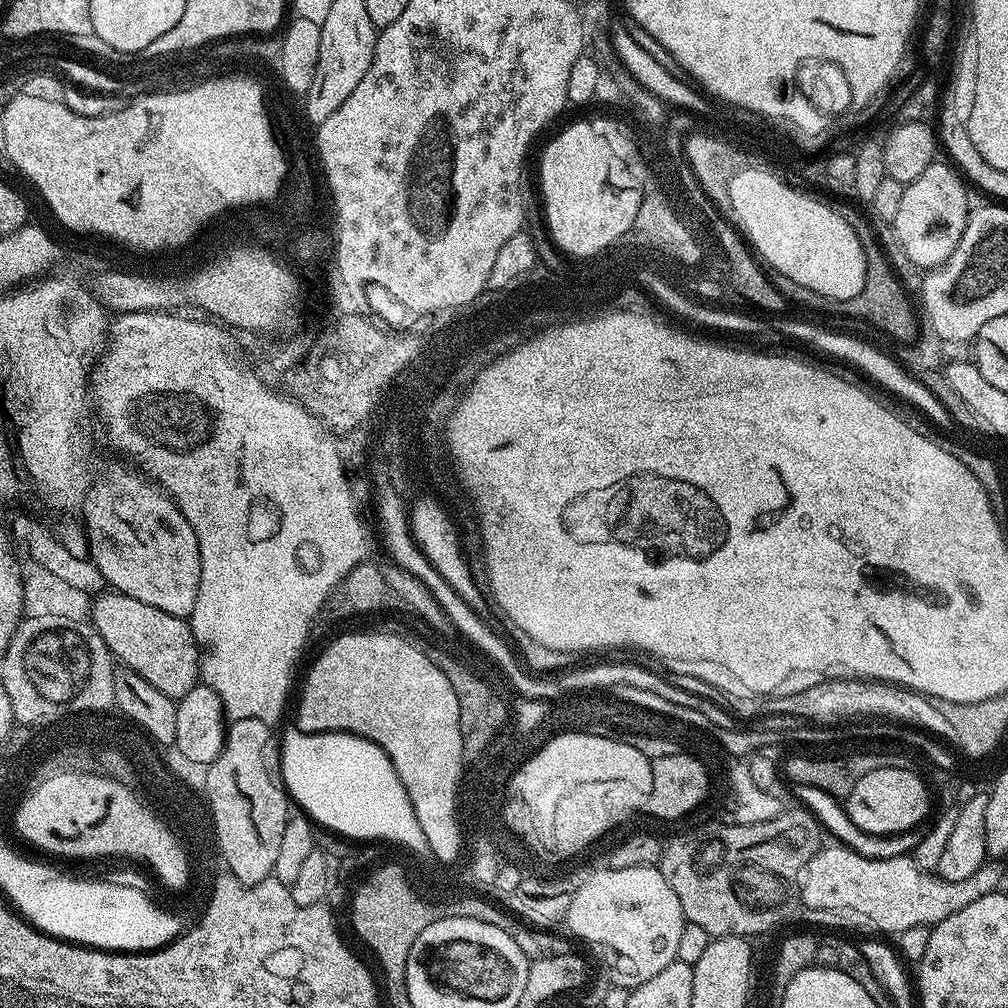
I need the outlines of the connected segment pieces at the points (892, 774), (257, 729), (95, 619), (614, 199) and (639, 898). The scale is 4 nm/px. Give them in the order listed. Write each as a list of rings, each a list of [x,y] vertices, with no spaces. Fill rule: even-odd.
[[[911,767],[878,769],[862,777],[846,801],[848,816],[854,824],[870,834],[886,836],[917,827],[928,812],[928,792],[913,772]]]
[[[242,718],[241,720],[231,721],[227,725],[224,733],[224,745],[218,754],[218,758],[214,758],[214,762],[207,765],[204,776],[204,784],[202,784],[202,791],[210,794],[210,810],[215,810],[216,814],[210,821],[214,826],[218,826],[218,843],[224,844],[224,856],[228,860],[228,864],[232,864],[235,876],[240,876],[240,880],[250,880],[253,884],[262,882],[272,876],[274,870],[274,861],[278,854],[278,849],[282,842],[282,830],[286,827],[286,818],[290,815],[290,797],[288,789],[284,786],[284,769],[282,767],[282,744],[275,736],[273,725],[262,722],[258,718]]]
[[[105,590],[91,601],[90,623],[102,642],[106,642],[113,657],[119,663],[121,660],[127,671],[138,674],[154,686],[154,690],[179,698],[201,679],[200,645],[196,643],[191,623],[185,617],[166,614],[166,610],[158,610],[158,606],[138,602],[138,598]]]
[[[580,122],[564,128],[560,132],[560,144],[552,140],[542,148],[546,156],[544,160],[544,189],[545,204],[542,213],[548,219],[547,234],[554,234],[565,244],[569,250],[586,250],[608,244],[612,236],[620,236],[624,228],[628,228],[628,220],[637,217],[636,204],[638,203],[638,190],[630,190],[627,186],[615,188],[612,185],[612,172],[614,176],[614,153],[609,137],[603,136],[591,123]]]
[[[659,867],[631,868],[630,870],[618,868],[614,870],[605,870],[603,875],[594,874],[594,878],[590,878],[580,889],[574,892],[566,917],[566,925],[568,924],[569,930],[572,931],[578,939],[589,940],[592,944],[601,944],[602,947],[609,948],[612,952],[617,952],[616,961],[612,964],[613,970],[616,971],[614,984],[618,987],[626,987],[628,989],[637,988],[642,982],[650,982],[650,978],[654,978],[654,974],[658,974],[658,970],[663,970],[666,966],[670,966],[670,962],[676,959],[678,938],[682,935],[685,923],[686,921],[682,914],[682,906],[674,894],[674,890],[670,886],[666,886],[666,878],[662,878]]]

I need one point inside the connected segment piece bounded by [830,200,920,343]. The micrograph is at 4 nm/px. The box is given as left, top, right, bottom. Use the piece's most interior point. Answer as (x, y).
(882, 301)

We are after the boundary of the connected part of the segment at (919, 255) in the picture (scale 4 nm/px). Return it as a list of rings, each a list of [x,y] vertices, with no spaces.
[[[933,162],[930,166],[926,166],[926,170],[922,170],[922,174],[918,174],[918,178],[914,178],[914,182],[904,186],[902,203],[895,223],[902,249],[906,250],[910,262],[916,264],[921,270],[936,268],[938,265],[944,264],[946,258],[950,258],[954,246],[958,246],[958,235],[940,236],[948,224],[948,212],[964,214],[970,208],[967,200],[969,189],[959,171],[951,163],[940,163]]]

